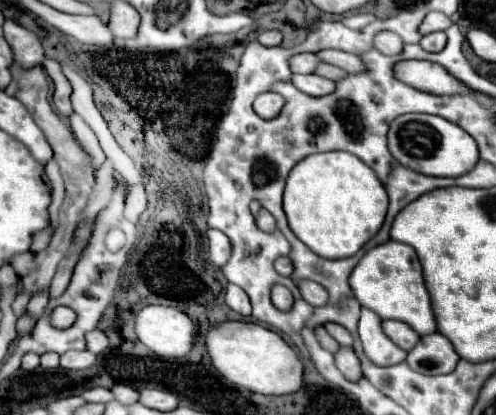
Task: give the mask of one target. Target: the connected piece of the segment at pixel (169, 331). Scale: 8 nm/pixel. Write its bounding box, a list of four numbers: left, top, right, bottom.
[134,305,198,359]

